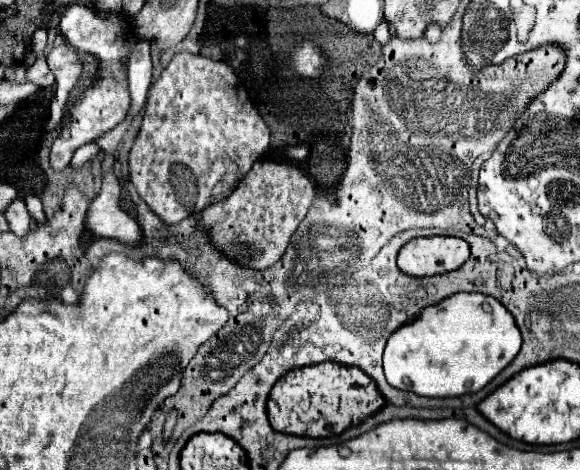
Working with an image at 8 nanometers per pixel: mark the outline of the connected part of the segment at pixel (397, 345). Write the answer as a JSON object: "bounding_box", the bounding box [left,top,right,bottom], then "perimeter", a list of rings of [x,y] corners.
{"bounding_box":[384,292,522,398],"perimeter":[[[456,292],[438,304],[424,308],[412,322],[402,324],[388,338],[384,350],[384,374],[388,384],[398,390],[408,390],[432,398],[462,396],[482,390],[494,376],[498,376],[516,358],[520,344],[522,336],[514,324],[514,318],[496,298],[474,292]]]}

